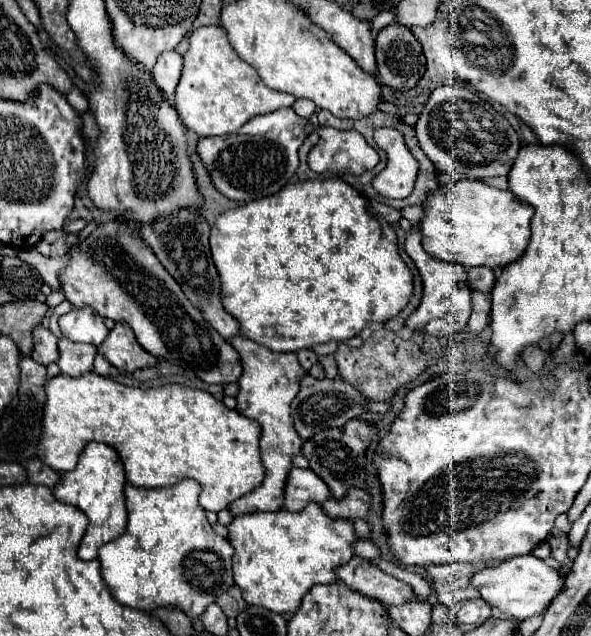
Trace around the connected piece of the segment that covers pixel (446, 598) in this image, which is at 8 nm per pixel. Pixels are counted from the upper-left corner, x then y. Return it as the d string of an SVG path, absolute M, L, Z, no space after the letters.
M447 563L427 567L427 573L431 577L431 587L437 593L437 599L447 607L455 607L463 601L479 599L479 593L469 585L469 579L471 573L483 567L485 563Z

